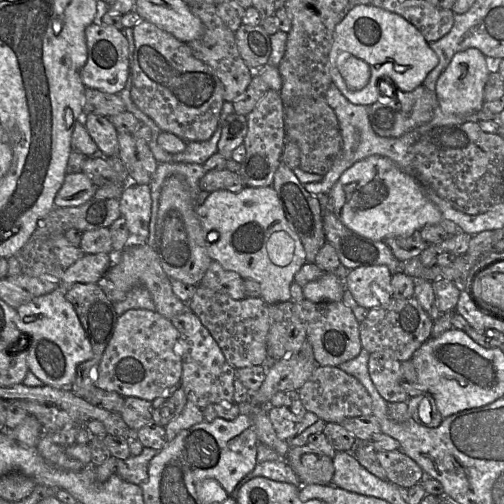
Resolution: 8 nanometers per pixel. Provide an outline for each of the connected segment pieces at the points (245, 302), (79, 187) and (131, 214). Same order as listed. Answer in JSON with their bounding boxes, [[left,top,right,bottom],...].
[[188,285,269,369],[55,172,98,207],[120,180,152,243]]

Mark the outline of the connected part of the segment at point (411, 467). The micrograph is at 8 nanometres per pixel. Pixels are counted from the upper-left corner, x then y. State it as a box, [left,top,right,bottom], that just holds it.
[376,449,426,489]

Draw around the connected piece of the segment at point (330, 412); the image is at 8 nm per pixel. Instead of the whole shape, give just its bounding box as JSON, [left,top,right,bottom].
[298,366,373,424]

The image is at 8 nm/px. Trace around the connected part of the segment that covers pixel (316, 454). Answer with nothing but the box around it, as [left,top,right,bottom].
[285,445,334,485]

